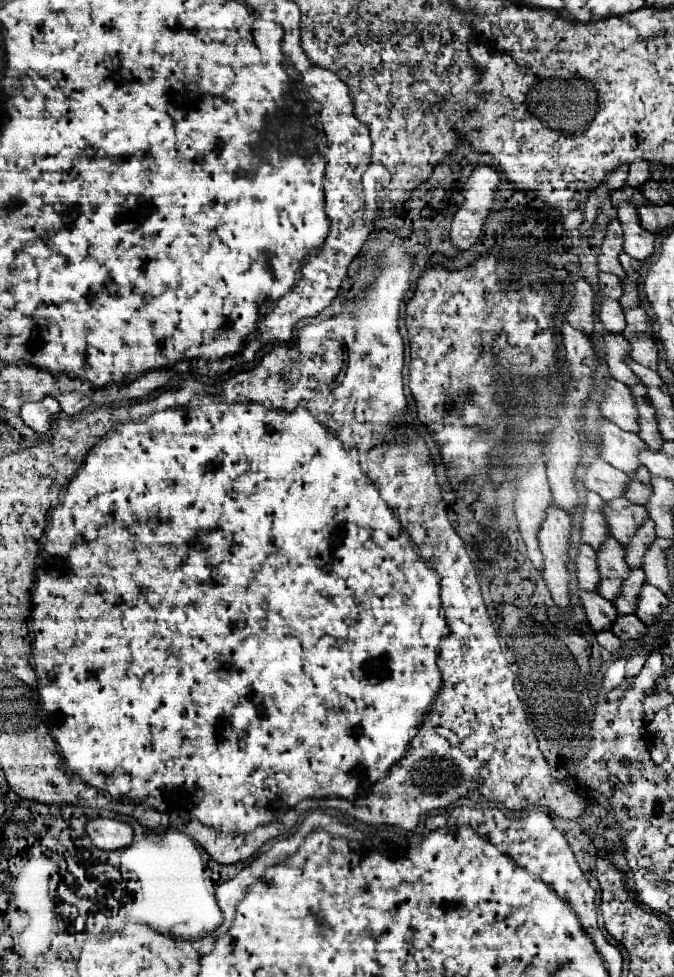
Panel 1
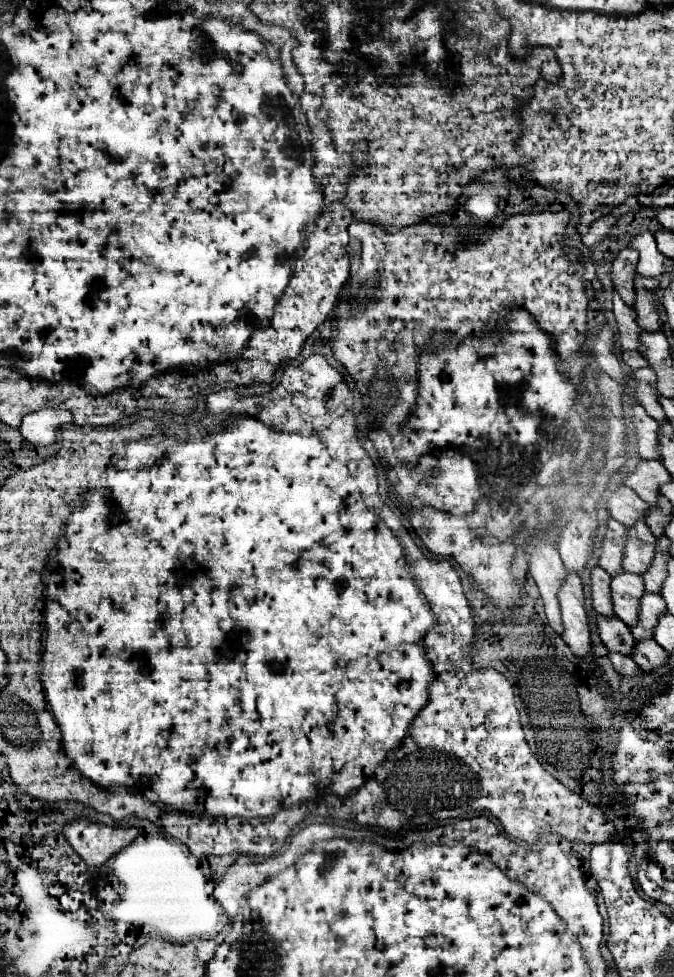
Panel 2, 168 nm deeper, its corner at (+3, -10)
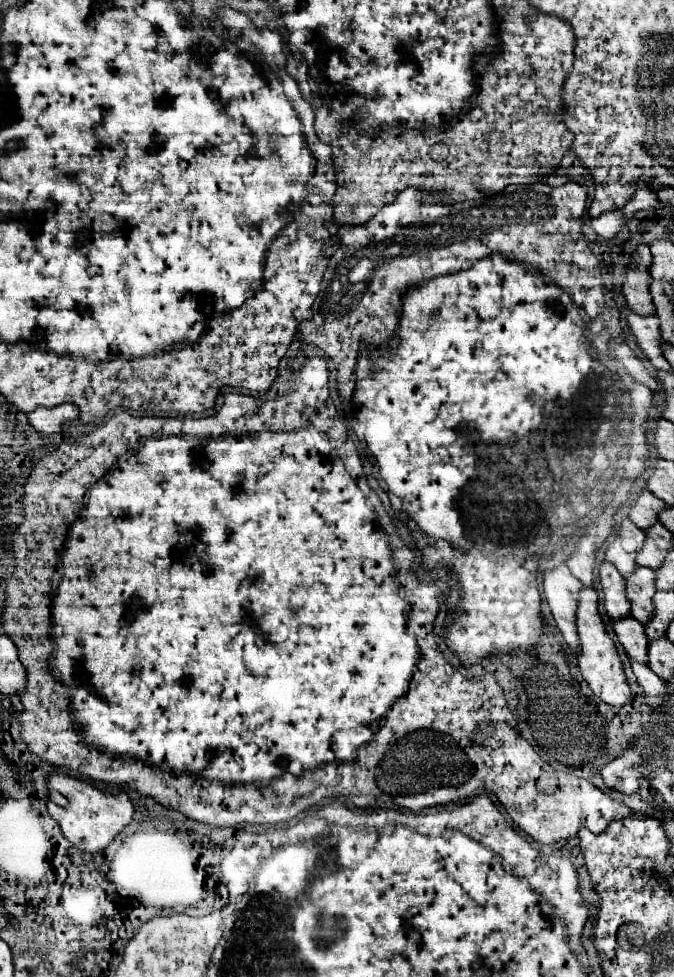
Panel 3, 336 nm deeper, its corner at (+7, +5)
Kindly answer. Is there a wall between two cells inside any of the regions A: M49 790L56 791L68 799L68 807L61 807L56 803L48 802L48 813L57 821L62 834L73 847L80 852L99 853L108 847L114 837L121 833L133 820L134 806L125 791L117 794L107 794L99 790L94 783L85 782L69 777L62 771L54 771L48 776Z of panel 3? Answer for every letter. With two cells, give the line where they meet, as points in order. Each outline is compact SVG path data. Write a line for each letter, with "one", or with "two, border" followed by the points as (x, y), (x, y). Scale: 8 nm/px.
A: one

